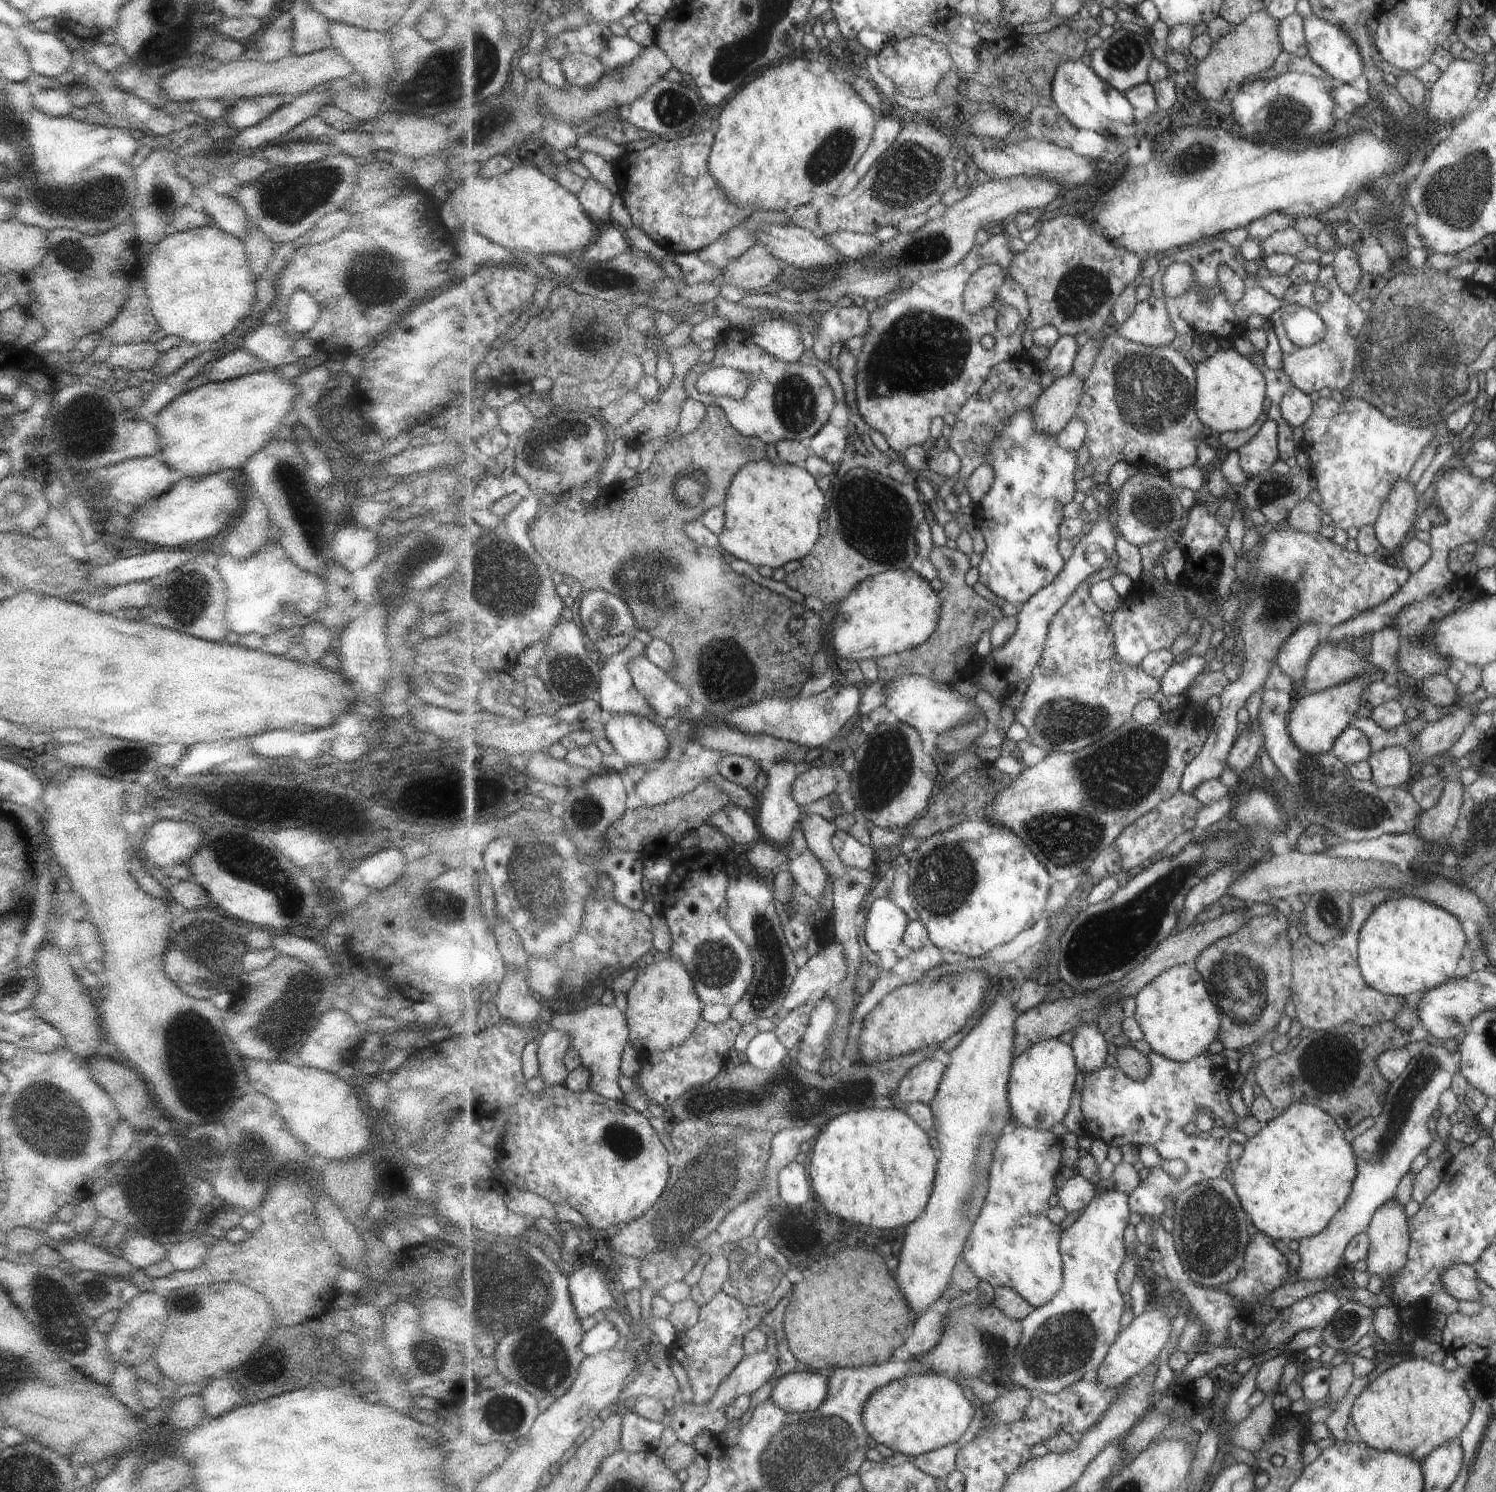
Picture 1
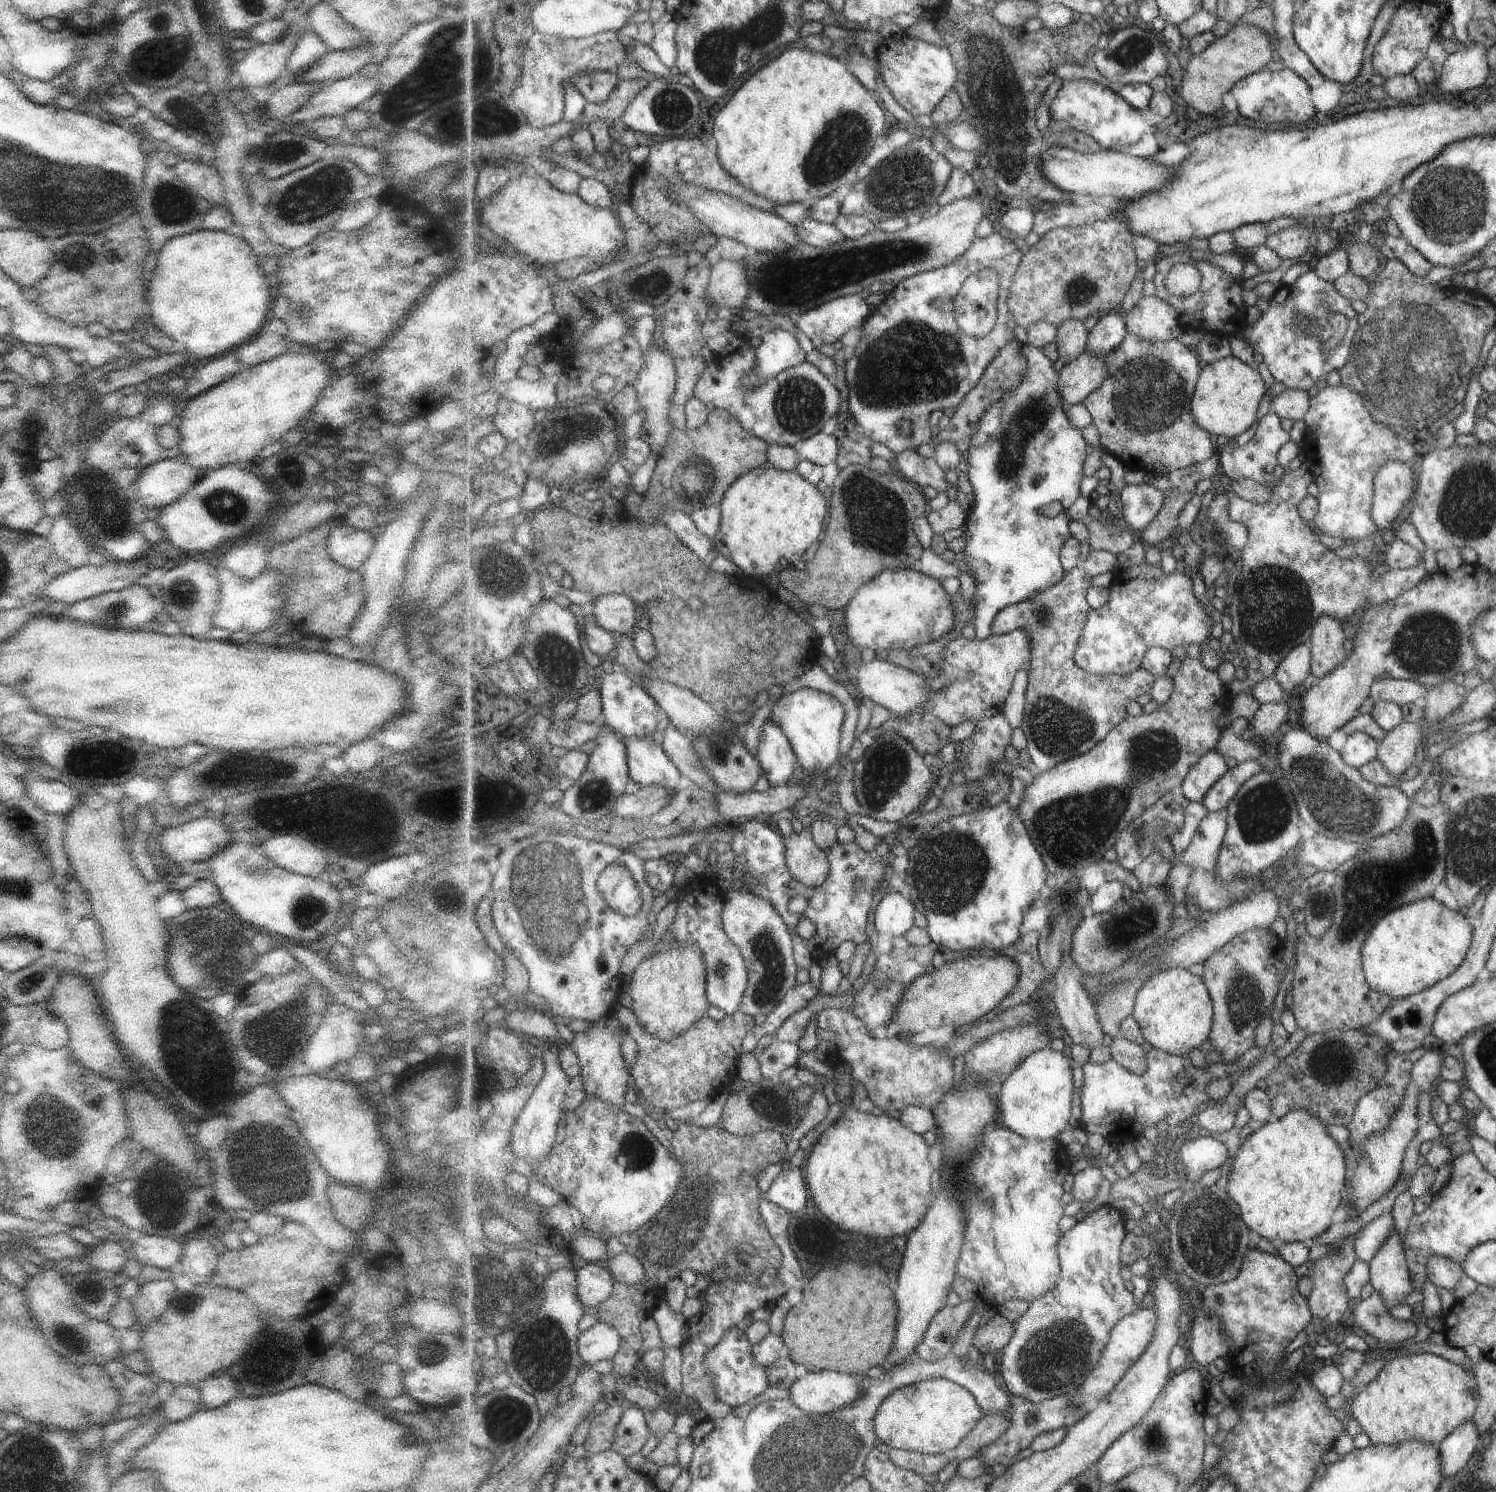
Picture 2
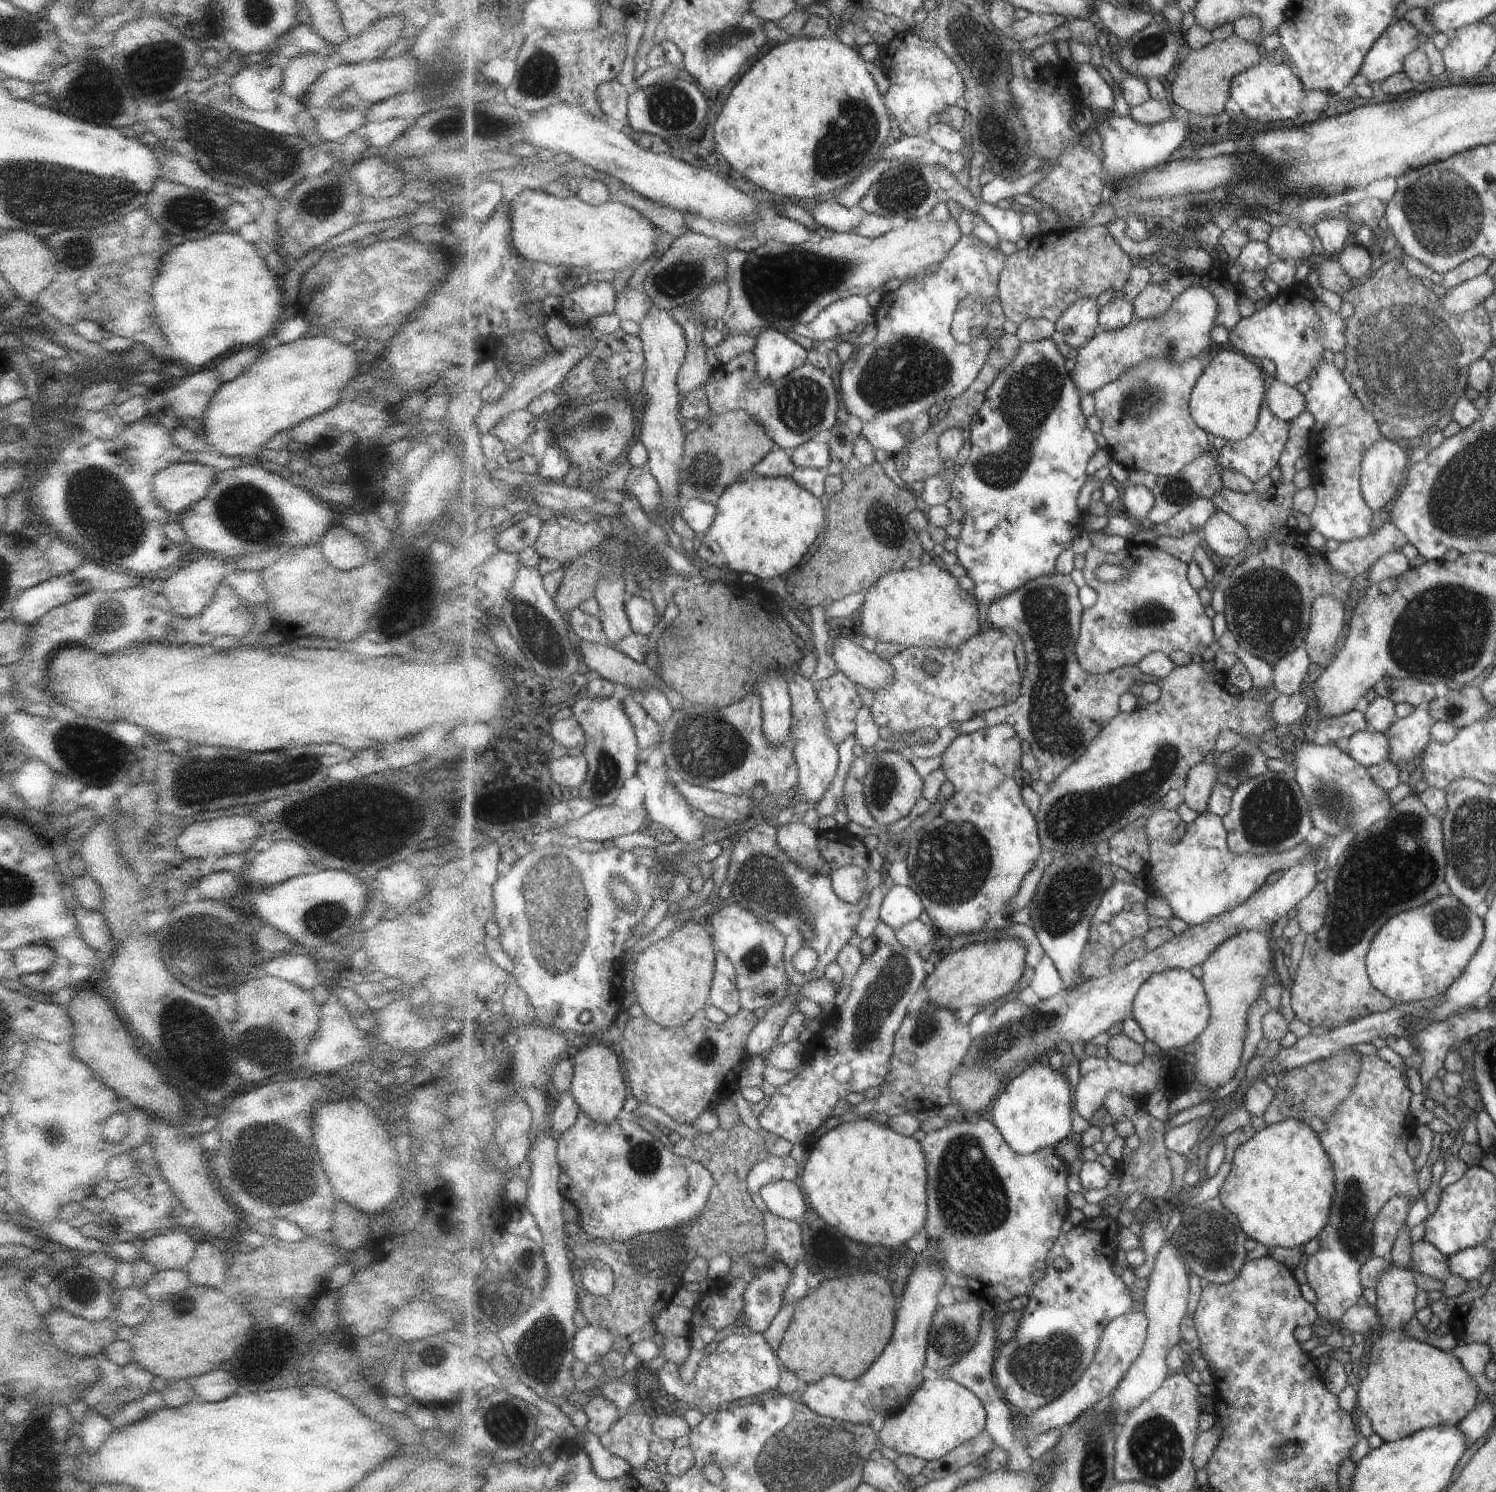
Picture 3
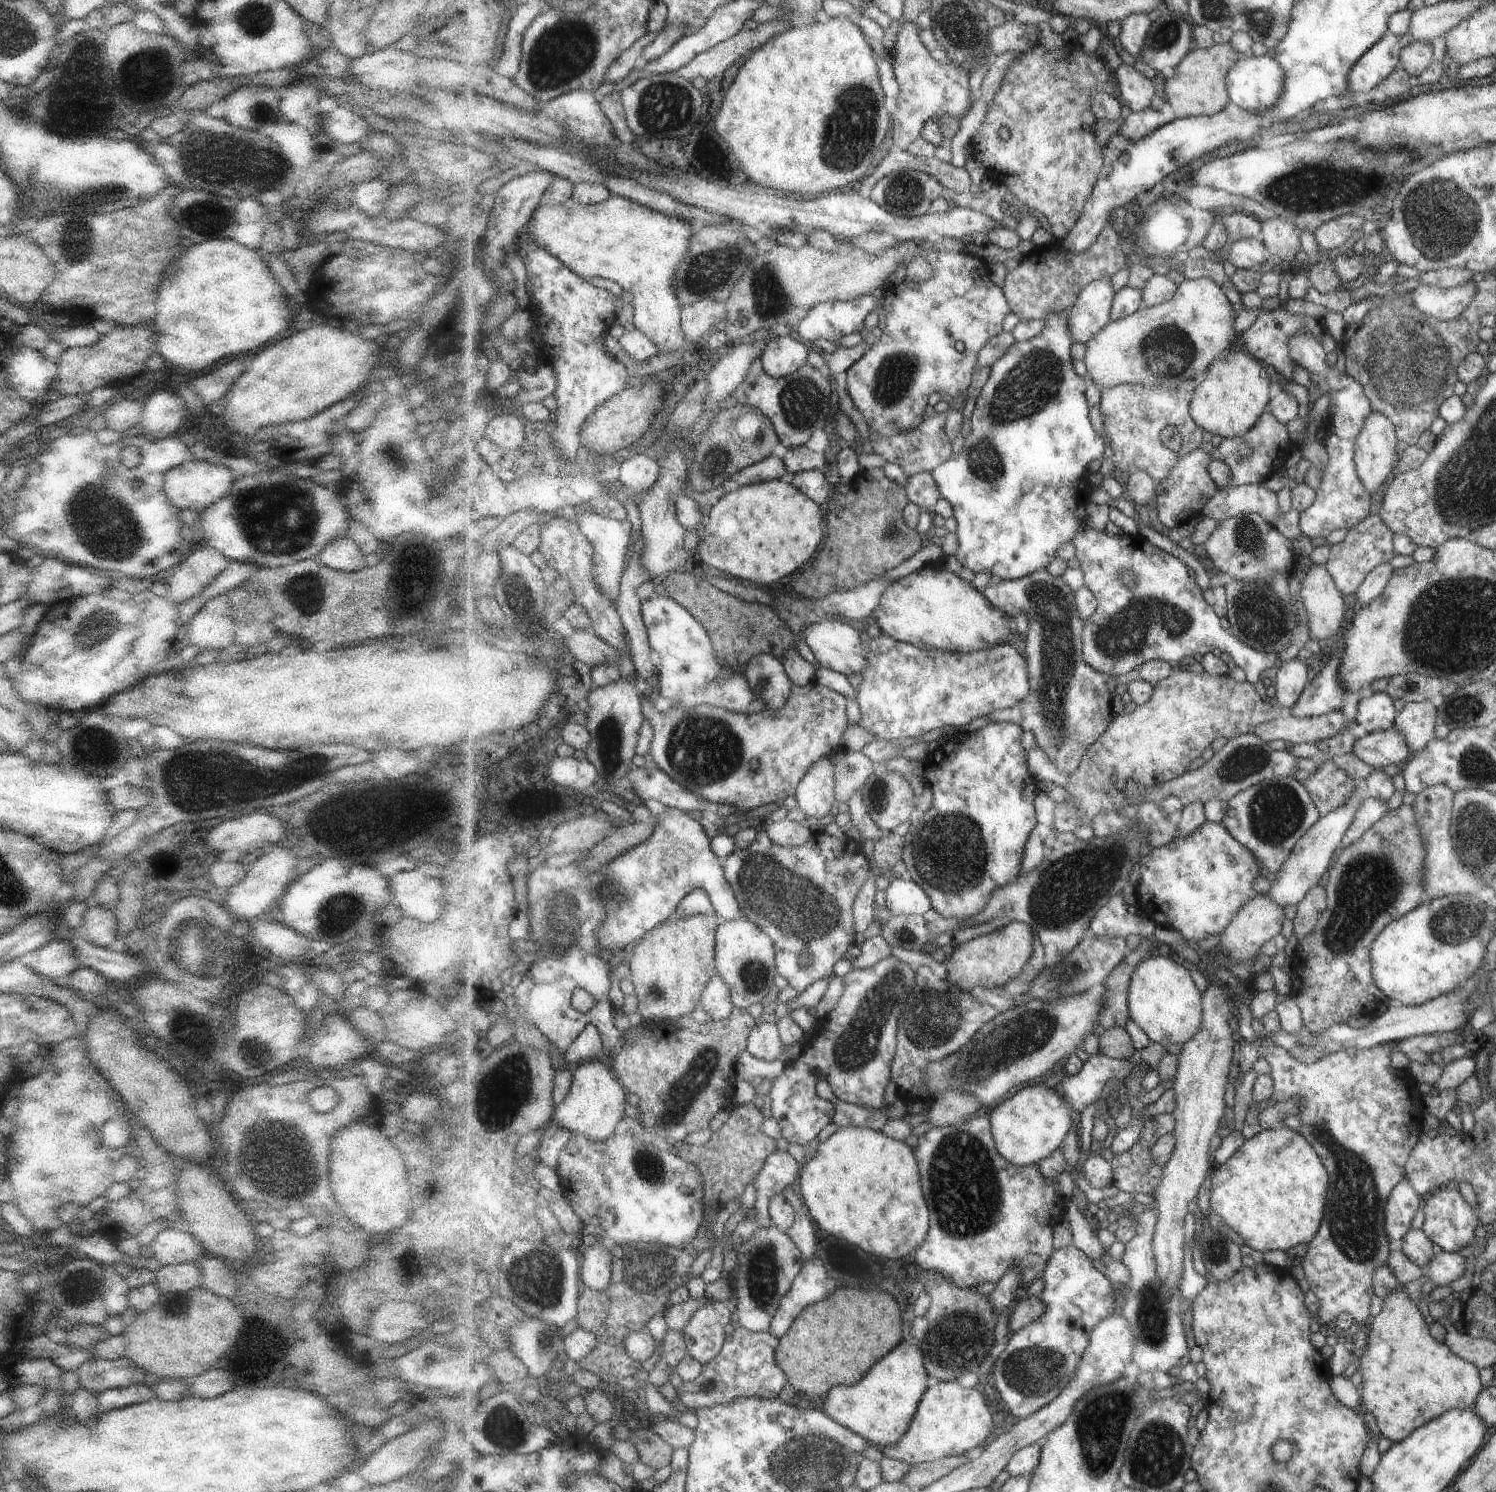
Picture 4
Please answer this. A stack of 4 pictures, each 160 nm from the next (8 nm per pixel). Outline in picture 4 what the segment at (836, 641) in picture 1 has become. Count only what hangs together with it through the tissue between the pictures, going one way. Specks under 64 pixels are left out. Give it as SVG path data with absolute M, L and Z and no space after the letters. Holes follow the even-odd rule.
M924 566L891 582L870 619L897 642L931 649L966 653L1001 643L1017 643L1013 617L993 606L971 581L945 567Z

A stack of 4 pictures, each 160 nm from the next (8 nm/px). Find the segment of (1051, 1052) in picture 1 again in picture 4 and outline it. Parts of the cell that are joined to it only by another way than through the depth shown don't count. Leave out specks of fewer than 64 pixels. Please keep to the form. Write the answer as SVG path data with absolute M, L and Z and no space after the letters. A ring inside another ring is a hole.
M1033 1083L1033 1086L1026 1086L1018 1090L1011 1098L1006 1098L999 1105L991 1109L990 1121L992 1122L992 1135L996 1147L1003 1158L1019 1166L1037 1165L1039 1160L1051 1156L1057 1148L1064 1144L1065 1137L1071 1132L1073 1125L1077 1122L1077 1115L1063 1098L1057 1088L1047 1088L1041 1083Z

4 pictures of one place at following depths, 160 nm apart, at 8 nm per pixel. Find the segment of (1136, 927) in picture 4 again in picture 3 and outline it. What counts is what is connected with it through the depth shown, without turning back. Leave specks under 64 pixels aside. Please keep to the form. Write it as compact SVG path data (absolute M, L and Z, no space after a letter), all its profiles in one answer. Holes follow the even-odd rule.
M1115 881L1103 895L1100 905L1097 909L1097 914L1094 914L1097 920L1101 923L1113 920L1119 914L1125 904L1130 902L1145 903L1145 898L1149 894L1147 890L1139 888L1133 882Z

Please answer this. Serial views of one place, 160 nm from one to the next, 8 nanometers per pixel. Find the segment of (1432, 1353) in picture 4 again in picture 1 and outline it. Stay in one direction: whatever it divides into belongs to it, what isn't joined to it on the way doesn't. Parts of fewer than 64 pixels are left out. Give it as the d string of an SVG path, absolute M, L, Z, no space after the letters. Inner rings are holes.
M1391 1198L1385 1201L1383 1205L1377 1208L1376 1212L1372 1214L1369 1221L1366 1233L1369 1239L1369 1246L1365 1259L1366 1272L1369 1275L1377 1275L1382 1280L1387 1280L1395 1273L1399 1273L1403 1268L1405 1260L1405 1252L1408 1252L1407 1244L1407 1229L1405 1228L1405 1213L1404 1207L1395 1199ZM1416 1357L1401 1360L1381 1372L1369 1382L1351 1407L1350 1416L1356 1424L1362 1442L1378 1451L1391 1451L1422 1461L1434 1448L1458 1438L1458 1434L1469 1420L1472 1404L1463 1388L1463 1382L1470 1379L1469 1374L1468 1367L1458 1366L1449 1371L1442 1365L1431 1364Z

